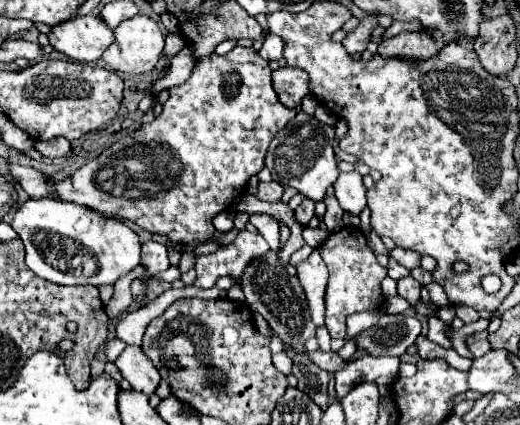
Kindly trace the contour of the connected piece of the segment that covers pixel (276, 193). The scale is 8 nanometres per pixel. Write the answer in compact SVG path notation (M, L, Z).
M269 181L269 183L259 183L259 189L257 189L257 199L261 201L271 201L271 203L277 203L283 195L283 185L275 183L275 181Z

